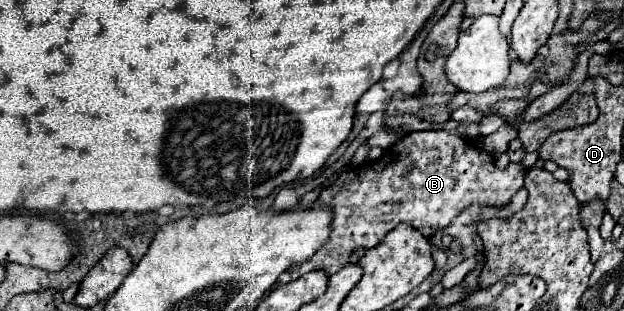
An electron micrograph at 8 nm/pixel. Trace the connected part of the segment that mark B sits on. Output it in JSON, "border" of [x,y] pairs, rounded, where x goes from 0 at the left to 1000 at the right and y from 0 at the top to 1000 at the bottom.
{"border":[[[745,437],[646,444],[623,469],[607,514],[588,521],[563,553],[546,553],[530,598],[511,617],[508,656],[521,656],[534,695],[527,765],[502,830],[486,849],[470,849],[463,887],[473,900],[498,868],[518,868],[524,887],[534,887],[556,855],[566,804],[601,791],[639,714],[655,714],[675,752],[694,759],[716,733],[758,650],[809,669],[838,598],[838,566],[838,527],[819,521],[816,540],[800,547],[790,527],[790,502]]]}

